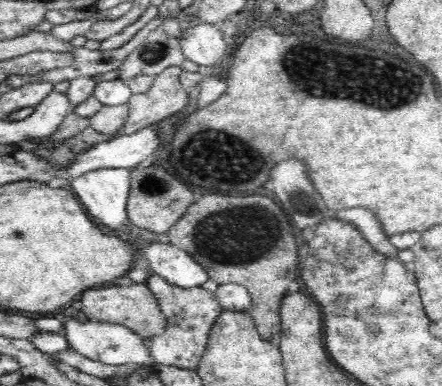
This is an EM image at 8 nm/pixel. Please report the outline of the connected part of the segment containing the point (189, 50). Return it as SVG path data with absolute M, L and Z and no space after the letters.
M200 23L198 26L189 28L181 36L181 47L186 59L196 62L199 66L216 66L222 58L228 54L231 46L226 45L222 29L218 25Z

